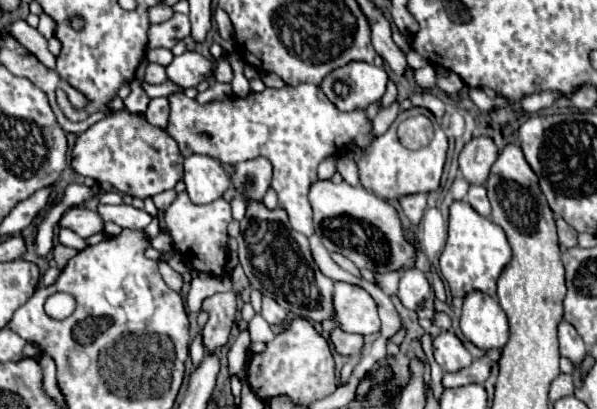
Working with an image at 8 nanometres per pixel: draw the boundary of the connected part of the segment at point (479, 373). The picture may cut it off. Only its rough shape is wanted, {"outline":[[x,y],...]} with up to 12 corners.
{"outline":[[487,350],[459,372],[445,374],[443,386],[483,384],[499,360],[499,350]]}

